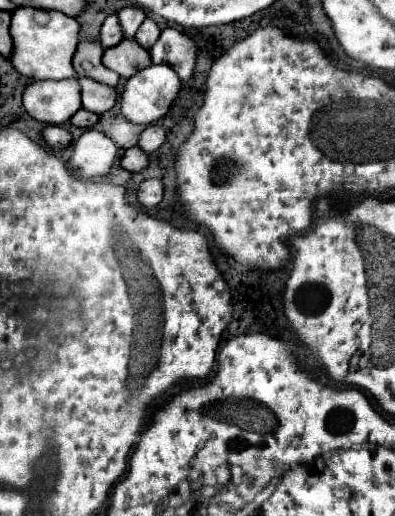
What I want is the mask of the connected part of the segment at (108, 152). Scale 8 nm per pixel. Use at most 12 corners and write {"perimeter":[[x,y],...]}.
{"perimeter":[[96,129],[72,145],[72,169],[82,179],[104,177],[118,147]]}

